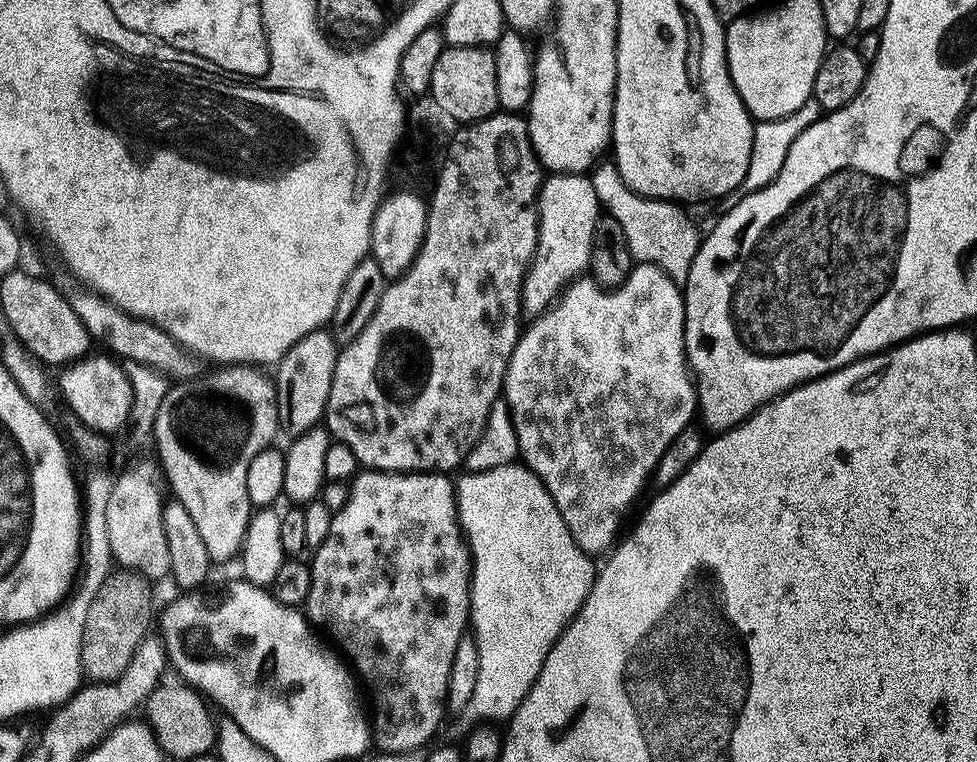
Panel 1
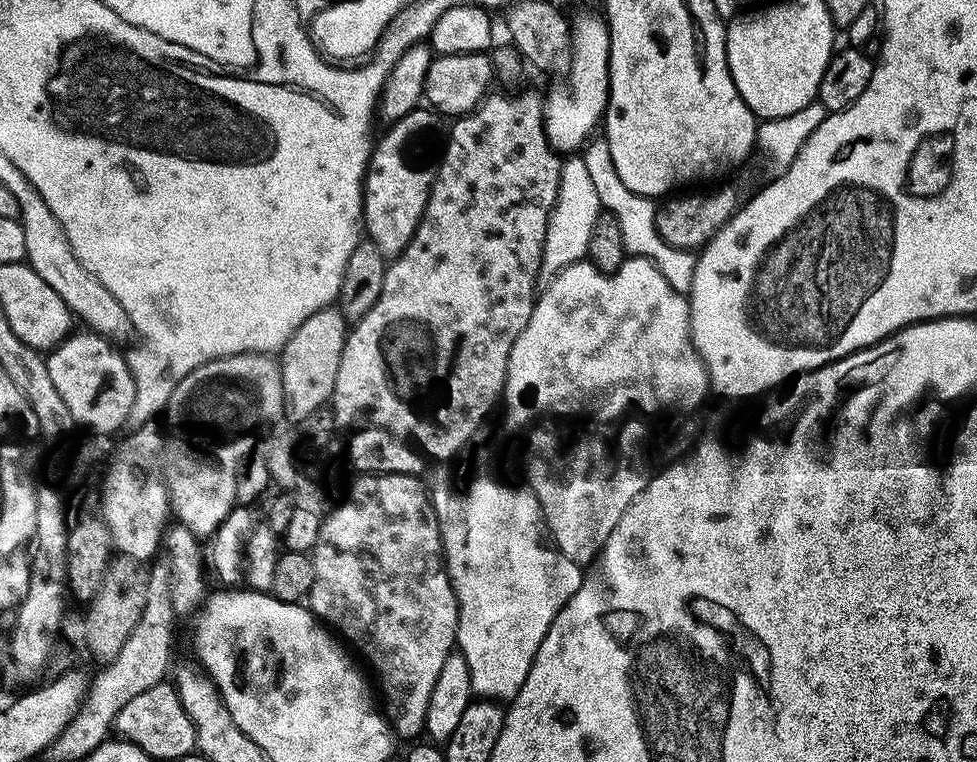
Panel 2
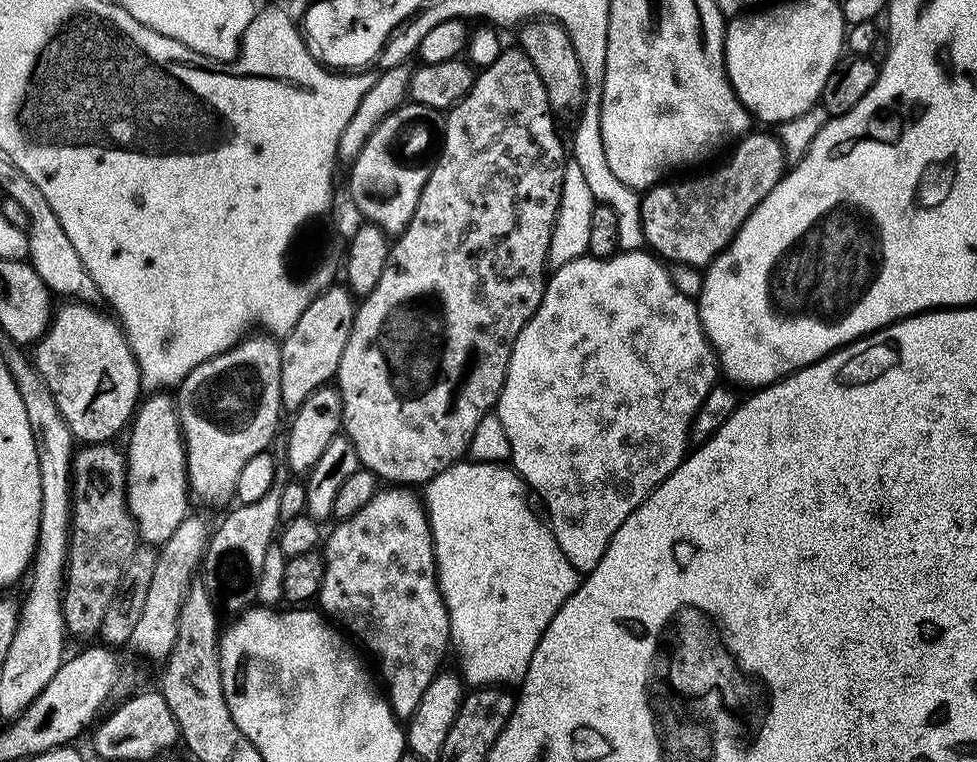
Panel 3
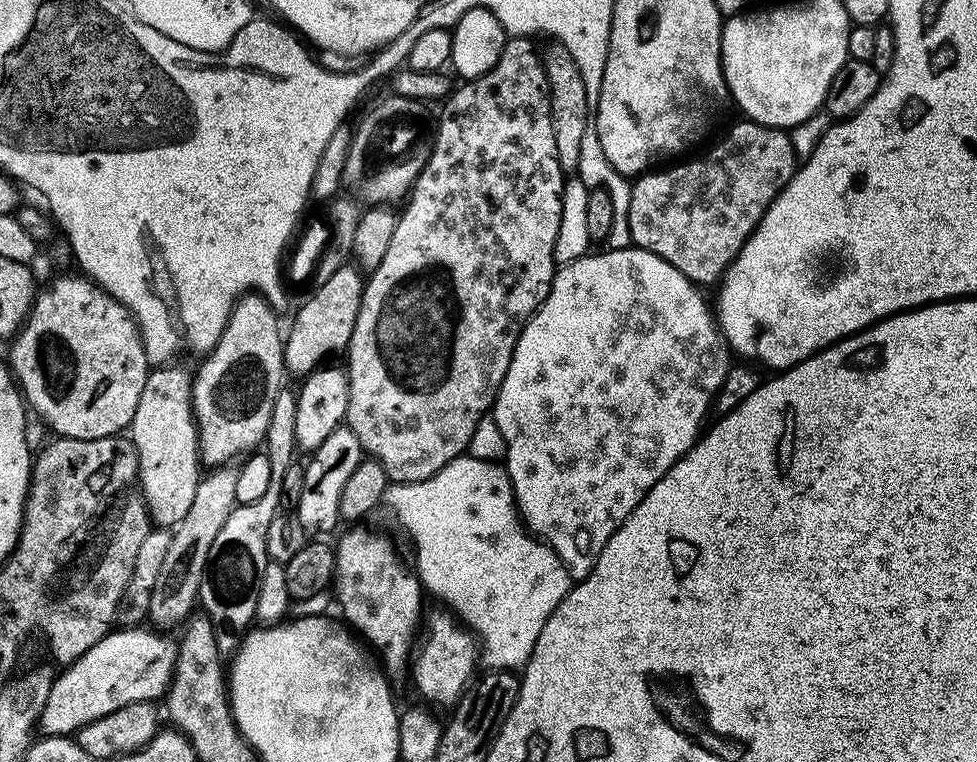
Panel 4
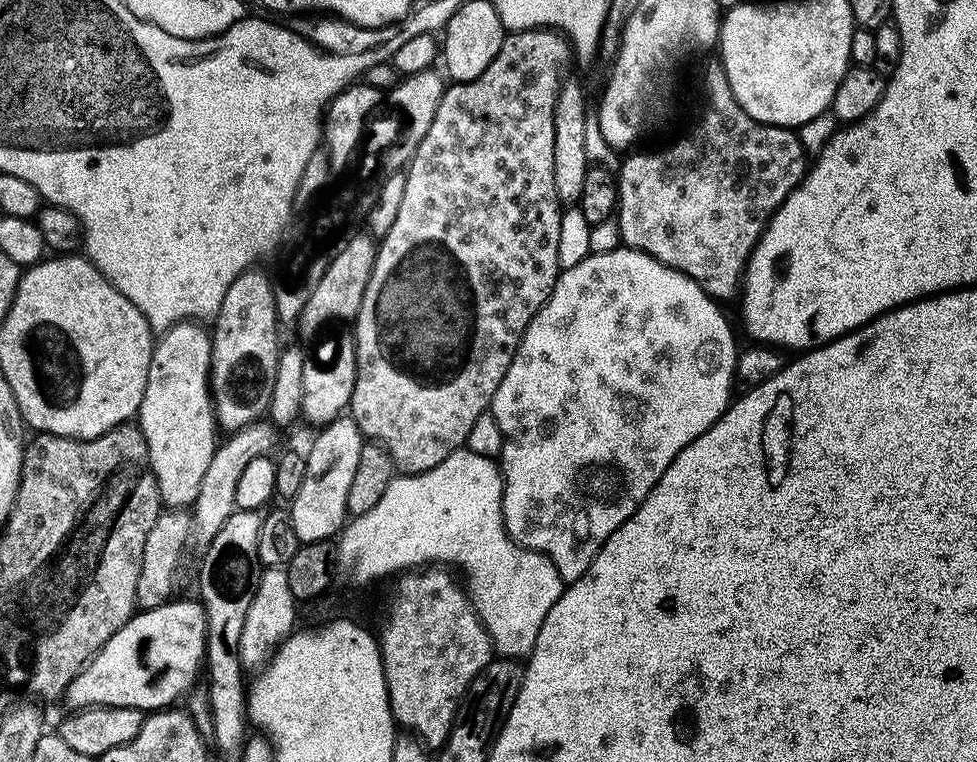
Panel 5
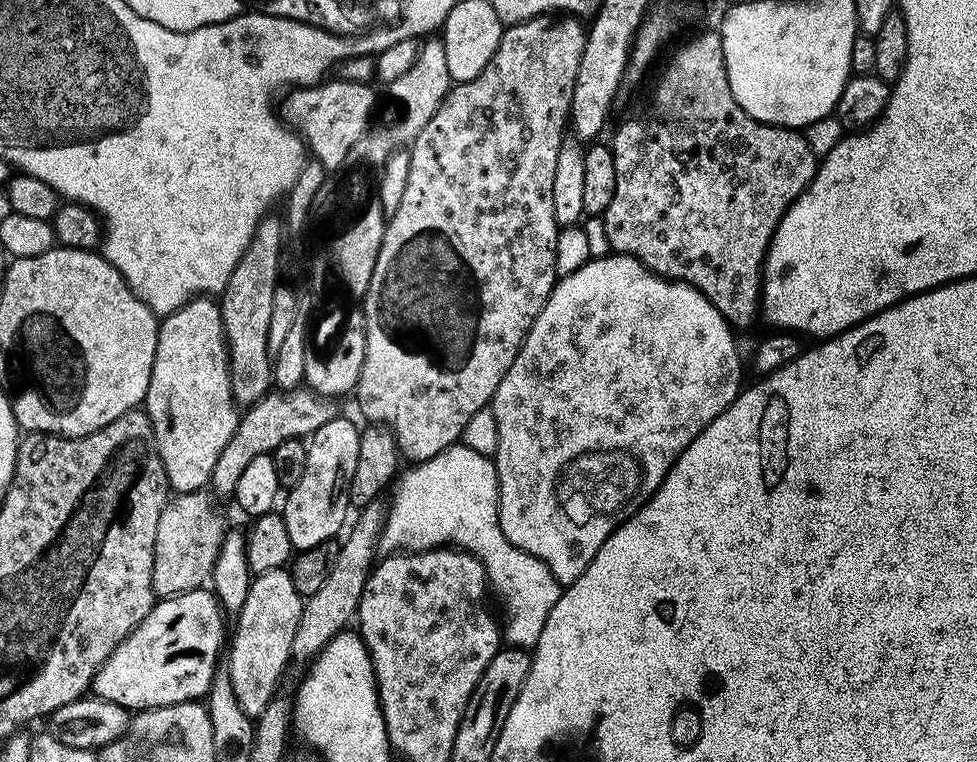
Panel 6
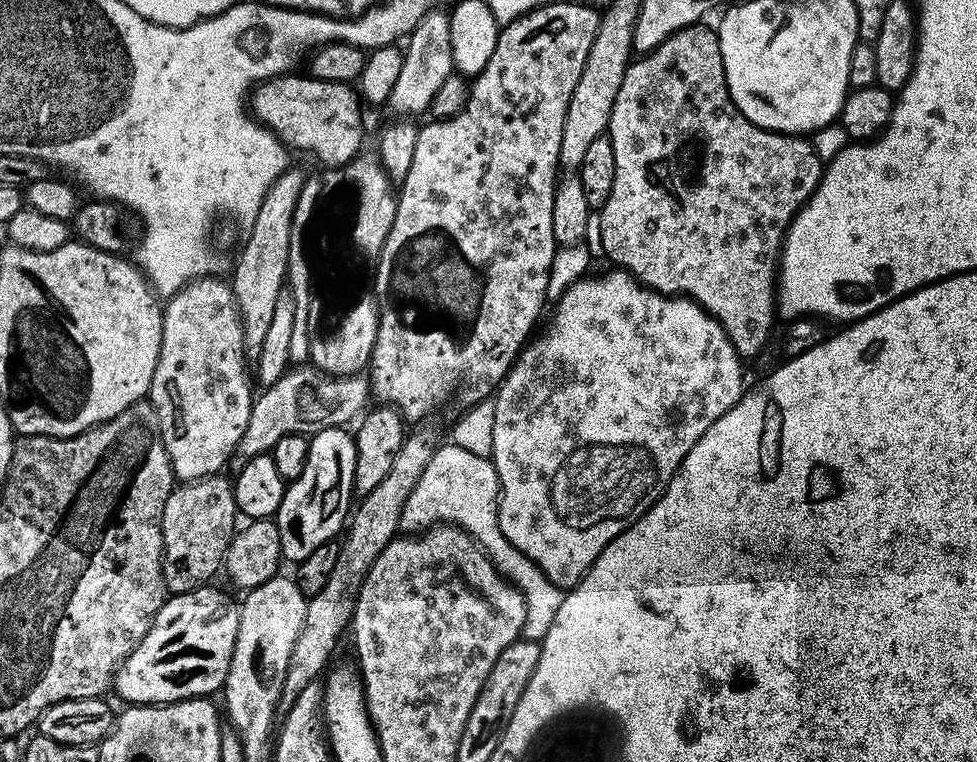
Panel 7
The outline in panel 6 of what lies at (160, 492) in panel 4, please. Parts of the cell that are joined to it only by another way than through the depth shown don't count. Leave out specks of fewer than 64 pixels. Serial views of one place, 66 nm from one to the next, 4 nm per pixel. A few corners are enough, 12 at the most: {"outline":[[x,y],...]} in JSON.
{"outline":[[219,303],[159,321],[143,407],[173,493],[234,438]]}

